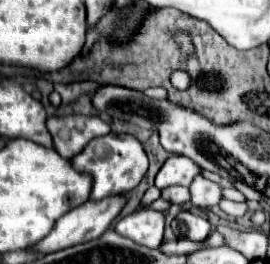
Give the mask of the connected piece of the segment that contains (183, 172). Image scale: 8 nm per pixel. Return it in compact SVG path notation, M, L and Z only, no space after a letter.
M170 156L164 166L160 168L160 172L156 174L156 188L168 188L168 186L190 186L192 178L196 178L196 174L202 174L200 166L194 164L190 158L186 156Z

